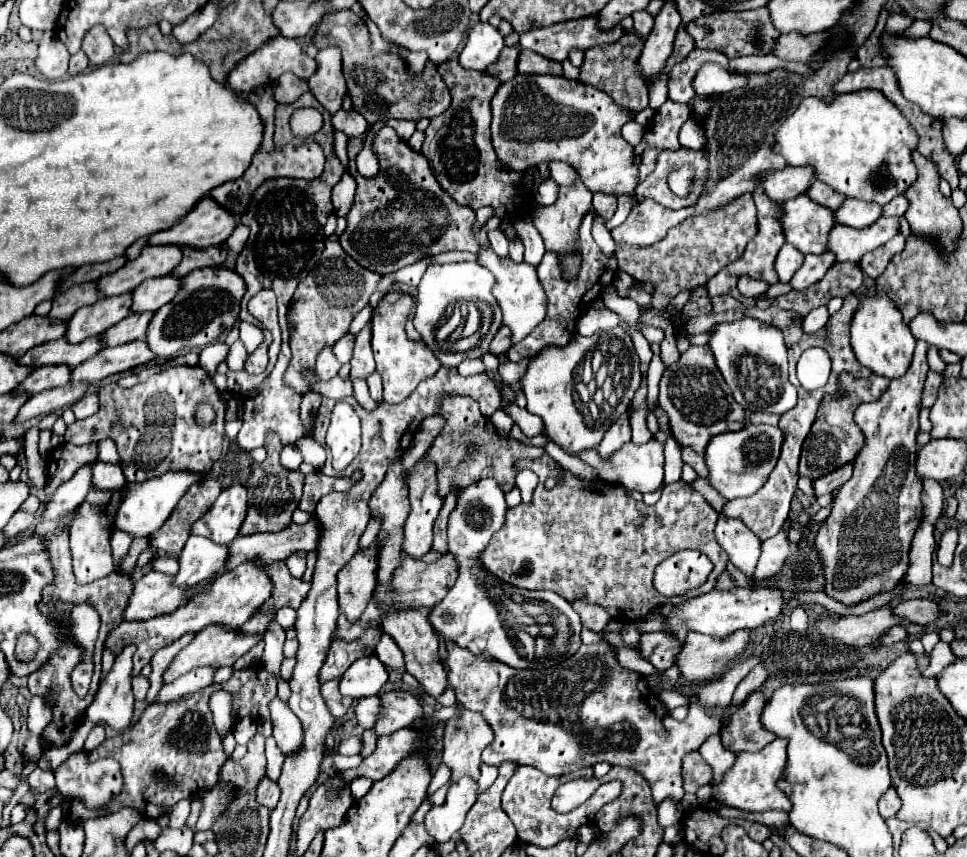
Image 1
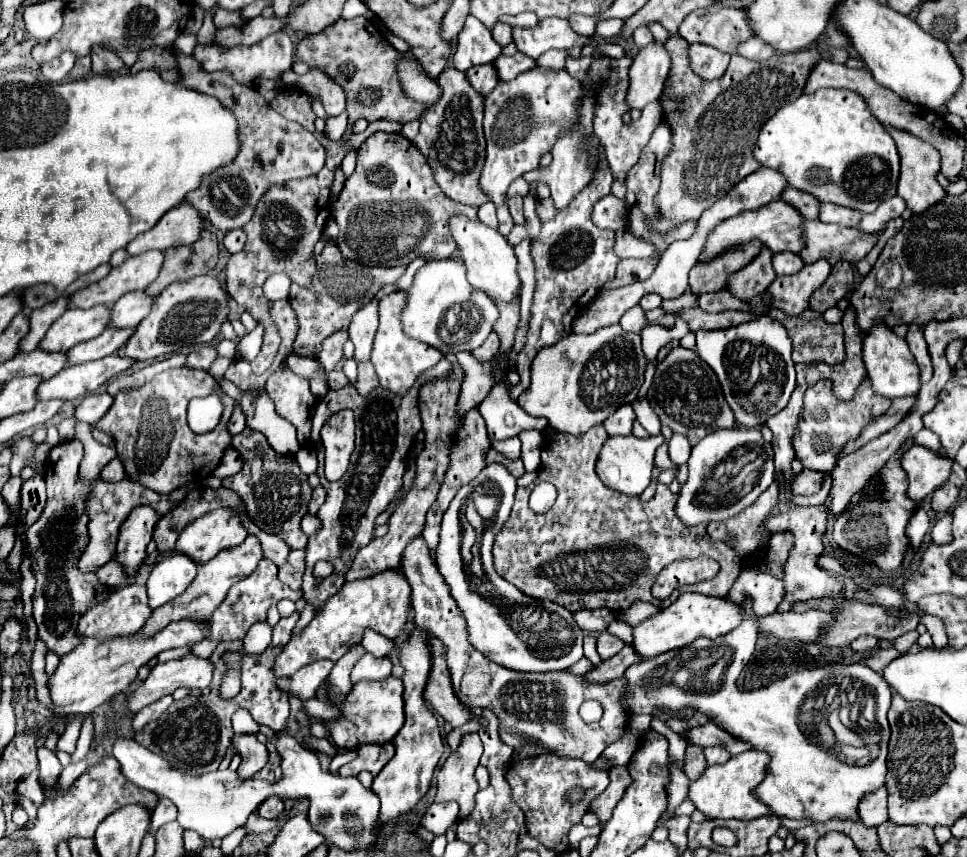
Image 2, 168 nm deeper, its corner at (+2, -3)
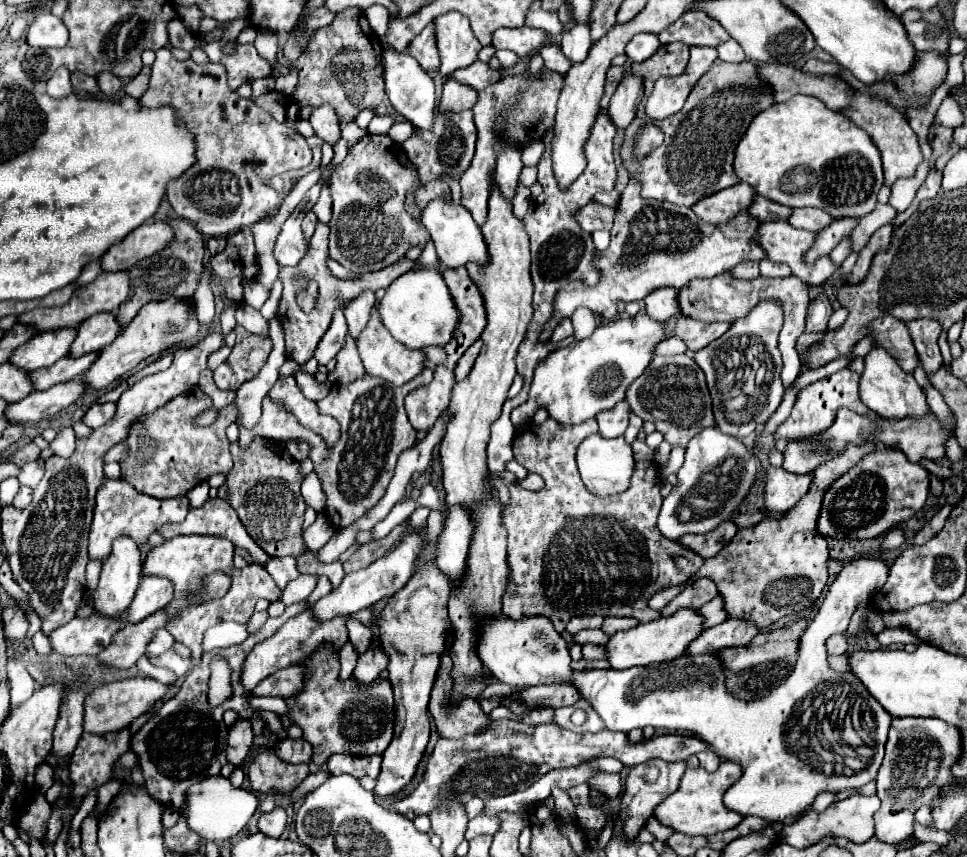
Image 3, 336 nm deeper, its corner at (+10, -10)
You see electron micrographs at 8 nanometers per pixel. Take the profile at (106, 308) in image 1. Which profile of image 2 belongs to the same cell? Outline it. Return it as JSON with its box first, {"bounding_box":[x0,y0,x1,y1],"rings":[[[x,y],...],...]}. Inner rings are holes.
{"bounding_box":[40,305,110,351],"rings":[[[96,305],[92,309],[68,309],[46,333],[40,347],[44,351],[68,351],[78,343],[94,339],[108,327],[110,307]]]}

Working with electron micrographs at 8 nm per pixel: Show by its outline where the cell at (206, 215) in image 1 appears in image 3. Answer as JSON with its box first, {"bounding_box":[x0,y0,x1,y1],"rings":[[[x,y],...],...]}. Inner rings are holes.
{"bounding_box":[100,222,172,272],"rings":[[[146,222],[130,232],[120,244],[114,244],[100,258],[104,272],[122,272],[146,256],[164,250],[172,242],[172,228],[166,222]]]}

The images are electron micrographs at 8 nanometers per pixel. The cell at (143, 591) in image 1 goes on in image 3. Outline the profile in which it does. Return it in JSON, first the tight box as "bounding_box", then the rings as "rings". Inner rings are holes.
{"bounding_box":[48,612,126,656],"rings":[[[92,612],[90,618],[74,618],[68,624],[56,628],[48,638],[52,650],[62,656],[96,656],[112,640],[112,636],[126,624],[126,616],[108,620]]]}

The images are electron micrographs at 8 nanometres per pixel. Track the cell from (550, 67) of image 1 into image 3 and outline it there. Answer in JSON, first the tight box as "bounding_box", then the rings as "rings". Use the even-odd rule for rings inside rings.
{"bounding_box":[452,60,500,92],"rings":[[[476,60],[474,64],[470,64],[468,68],[460,68],[456,72],[452,72],[452,78],[464,86],[474,88],[476,92],[484,90],[486,86],[494,84],[500,80],[500,70],[492,70],[486,62]]]}

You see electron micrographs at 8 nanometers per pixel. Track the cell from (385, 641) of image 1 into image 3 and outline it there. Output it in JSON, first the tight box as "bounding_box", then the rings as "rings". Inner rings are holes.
{"bounding_box":[346,618,372,652],"rings":[[[346,618],[346,628],[348,628],[348,638],[350,642],[356,646],[358,652],[364,652],[368,648],[368,644],[372,642],[372,632],[368,626],[364,626],[360,620],[356,618]]]}

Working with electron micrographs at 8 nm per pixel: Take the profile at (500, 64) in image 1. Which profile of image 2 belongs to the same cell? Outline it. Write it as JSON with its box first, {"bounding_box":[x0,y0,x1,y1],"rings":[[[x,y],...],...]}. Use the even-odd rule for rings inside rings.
{"bounding_box":[468,63,500,95],"rings":[[[492,63],[468,69],[468,79],[470,79],[472,87],[482,95],[488,95],[496,87],[496,83],[500,81],[496,77],[496,69],[492,69]]]}

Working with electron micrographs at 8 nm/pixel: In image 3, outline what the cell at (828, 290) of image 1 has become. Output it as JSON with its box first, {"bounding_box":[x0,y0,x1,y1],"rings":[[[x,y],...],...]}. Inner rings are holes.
{"bounding_box":[806,294,832,332],"rings":[[[820,294],[810,306],[808,306],[808,318],[806,318],[806,332],[824,332],[828,328],[828,320],[832,316],[832,304],[830,300]]]}

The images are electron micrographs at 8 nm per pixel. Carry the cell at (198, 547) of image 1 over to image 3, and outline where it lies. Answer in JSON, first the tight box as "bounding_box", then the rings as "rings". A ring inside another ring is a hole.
{"bounding_box":[128,576,172,624],"rings":[[[142,576],[138,592],[128,608],[128,622],[136,624],[150,614],[162,610],[172,600],[172,582],[156,576]]]}

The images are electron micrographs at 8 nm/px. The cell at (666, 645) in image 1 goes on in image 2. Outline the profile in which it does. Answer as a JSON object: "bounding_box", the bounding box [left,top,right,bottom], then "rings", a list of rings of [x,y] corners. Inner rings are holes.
{"bounding_box":[586,645,644,683],"rings":[[[626,645],[620,653],[616,653],[614,657],[602,661],[596,669],[586,673],[588,681],[596,681],[596,683],[606,683],[612,681],[616,677],[624,675],[624,669],[628,669],[628,665],[634,665],[636,661],[644,661],[640,655],[634,653],[632,645]]]}

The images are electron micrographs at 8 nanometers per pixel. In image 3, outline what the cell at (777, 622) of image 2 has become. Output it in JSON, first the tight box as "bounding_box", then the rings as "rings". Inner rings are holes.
{"bounding_box":[686,618,760,654],"rings":[[[728,618],[726,622],[710,628],[700,636],[700,640],[692,642],[692,648],[686,654],[702,654],[702,652],[718,652],[720,648],[728,646],[742,646],[756,636],[760,628],[748,620]]]}

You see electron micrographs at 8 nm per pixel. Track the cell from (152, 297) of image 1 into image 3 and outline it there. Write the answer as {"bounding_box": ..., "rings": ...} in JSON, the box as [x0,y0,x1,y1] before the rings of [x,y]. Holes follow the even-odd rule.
{"bounding_box":[68,312,120,358],"rings":[[[102,312],[96,314],[88,320],[84,320],[76,328],[76,340],[70,346],[68,356],[78,358],[90,352],[100,352],[104,346],[108,346],[118,334],[120,334],[120,324],[116,322],[112,312]]]}

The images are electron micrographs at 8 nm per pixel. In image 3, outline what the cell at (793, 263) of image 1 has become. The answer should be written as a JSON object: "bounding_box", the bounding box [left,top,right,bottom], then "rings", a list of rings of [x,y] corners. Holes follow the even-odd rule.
{"bounding_box":[760,260,790,278],"rings":[[[762,260],[760,262],[760,274],[768,276],[768,278],[780,278],[780,276],[790,276],[790,268],[788,264],[778,264],[778,262],[770,262],[770,260]]]}

